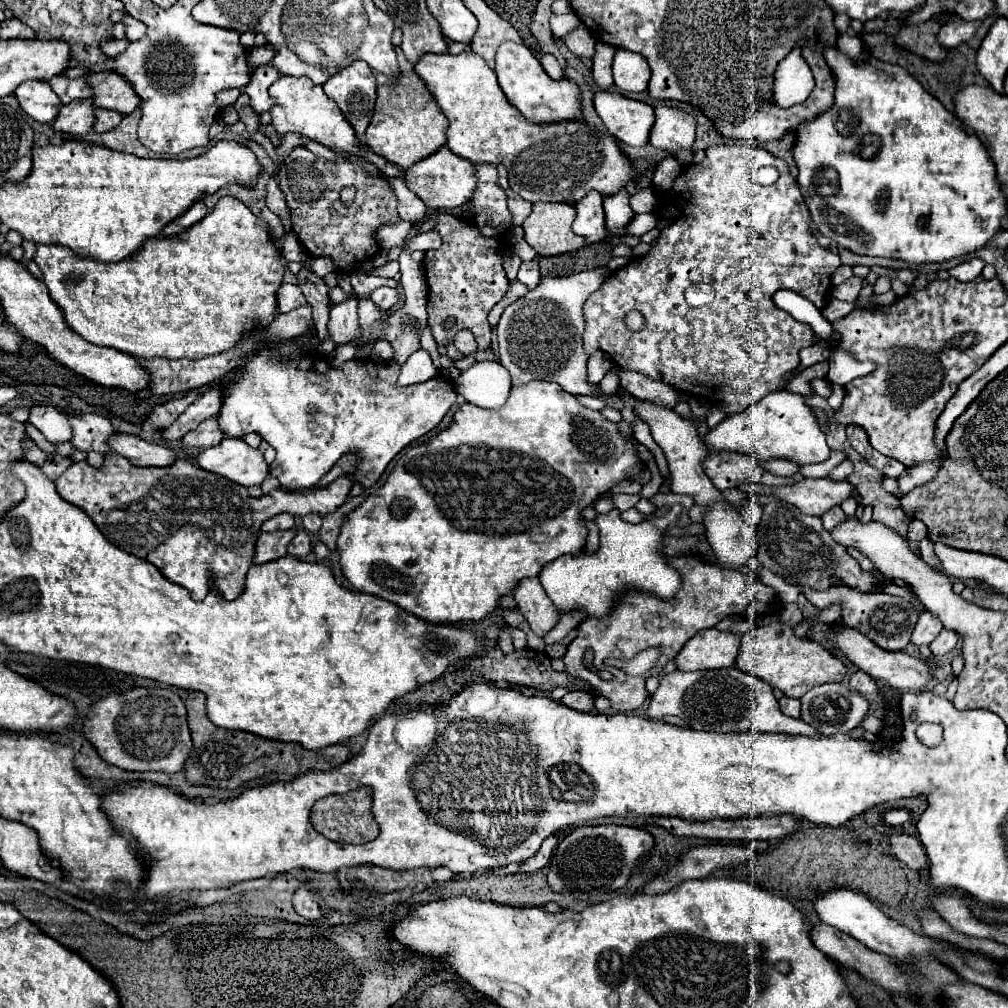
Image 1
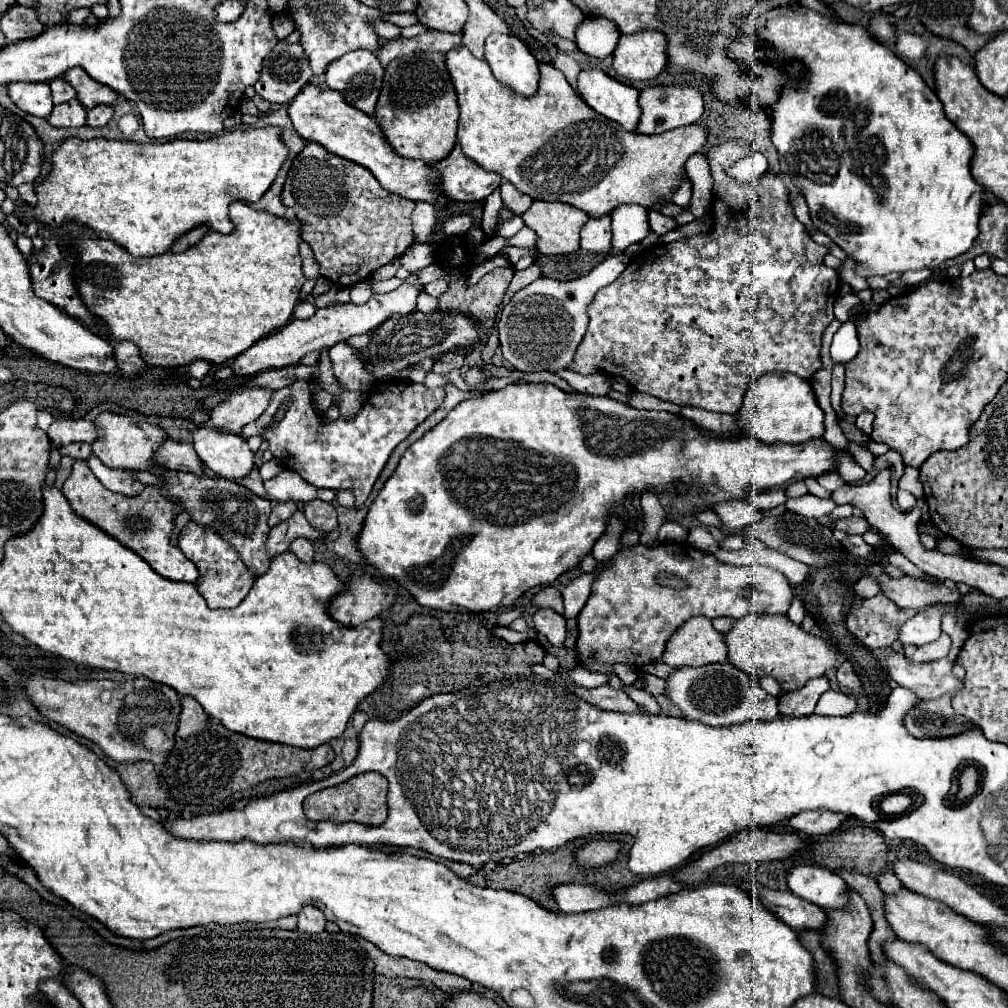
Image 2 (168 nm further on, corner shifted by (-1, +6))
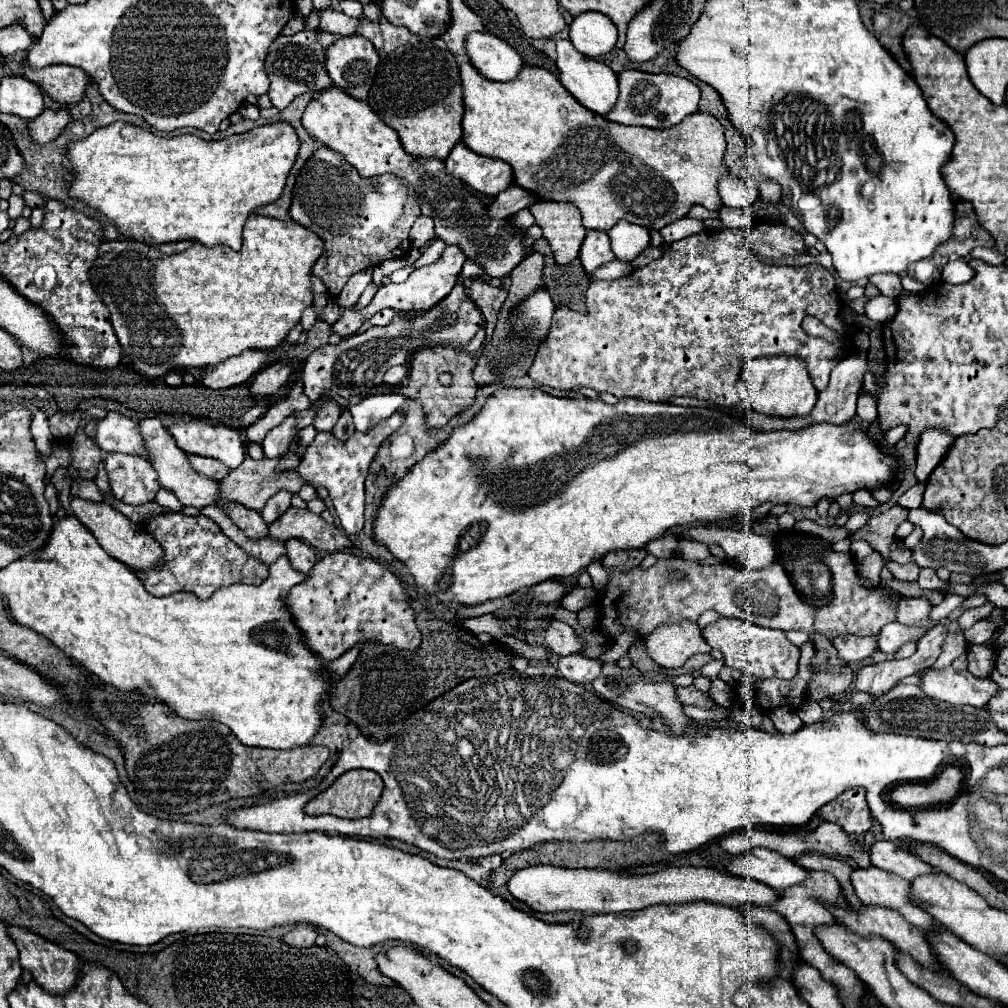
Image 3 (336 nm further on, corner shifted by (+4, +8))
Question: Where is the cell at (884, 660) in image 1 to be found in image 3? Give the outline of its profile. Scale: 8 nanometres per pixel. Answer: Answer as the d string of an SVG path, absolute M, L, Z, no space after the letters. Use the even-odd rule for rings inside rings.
M949 666L945 670L927 670L921 680L921 690L931 698L949 704L983 708L1001 688L991 678L977 678L967 670L955 670Z

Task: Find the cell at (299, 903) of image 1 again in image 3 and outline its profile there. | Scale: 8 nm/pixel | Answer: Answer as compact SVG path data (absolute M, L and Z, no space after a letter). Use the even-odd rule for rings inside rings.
M297 924L293 930L289 930L281 940L289 946L295 946L295 948L309 948L315 944L315 938L317 938L317 932L313 926L309 924Z

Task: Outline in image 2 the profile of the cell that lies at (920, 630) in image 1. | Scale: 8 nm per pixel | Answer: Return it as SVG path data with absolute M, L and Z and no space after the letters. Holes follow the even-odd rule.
M926 608L926 610L918 612L914 618L910 618L902 626L902 630L900 630L900 642L904 646L908 646L908 644L922 646L922 644L934 642L940 634L942 634L940 612L934 610L934 608Z

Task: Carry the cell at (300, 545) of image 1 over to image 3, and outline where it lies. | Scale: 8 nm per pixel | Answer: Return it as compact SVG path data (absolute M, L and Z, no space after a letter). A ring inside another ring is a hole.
M297 538L287 540L287 558L291 560L291 566L299 572L309 572L317 562L315 550Z

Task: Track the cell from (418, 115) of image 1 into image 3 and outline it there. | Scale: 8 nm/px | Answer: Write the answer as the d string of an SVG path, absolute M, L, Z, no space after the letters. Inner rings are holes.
M419 40L393 50L383 56L377 68L367 104L387 126L399 132L405 152L421 158L435 156L445 160L463 134L463 88L457 56L435 40Z

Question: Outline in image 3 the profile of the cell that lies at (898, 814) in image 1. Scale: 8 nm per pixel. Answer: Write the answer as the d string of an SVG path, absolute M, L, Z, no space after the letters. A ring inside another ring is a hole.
M947 766L935 780L925 784L901 784L891 792L891 800L903 808L943 804L955 798L961 790L963 772L957 766Z

